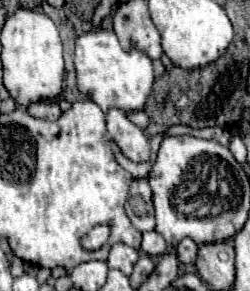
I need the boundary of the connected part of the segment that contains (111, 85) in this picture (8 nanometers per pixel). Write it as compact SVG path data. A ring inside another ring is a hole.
M94 28L76 38L74 66L78 74L78 88L94 100L104 112L112 106L120 110L142 110L154 82L152 60L138 48L126 52L116 34L104 28Z

